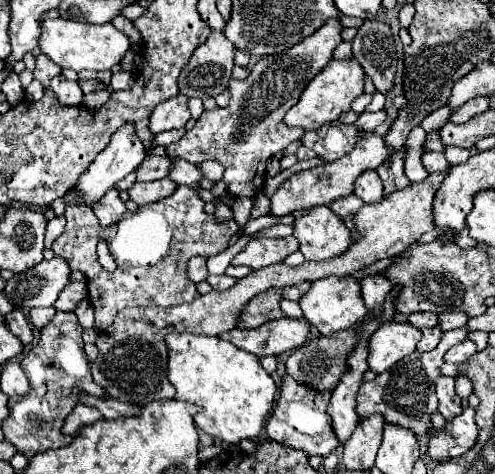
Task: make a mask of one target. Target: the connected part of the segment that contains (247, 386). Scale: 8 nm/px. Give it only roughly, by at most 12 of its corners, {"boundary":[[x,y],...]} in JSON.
{"boundary":[[169,333],[167,379],[195,425],[255,439],[277,385],[219,337]]}

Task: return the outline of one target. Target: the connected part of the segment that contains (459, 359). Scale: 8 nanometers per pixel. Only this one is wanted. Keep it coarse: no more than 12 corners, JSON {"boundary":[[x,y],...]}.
{"boundary":[[465,339],[451,347],[445,363],[463,363],[475,351],[475,343]]}

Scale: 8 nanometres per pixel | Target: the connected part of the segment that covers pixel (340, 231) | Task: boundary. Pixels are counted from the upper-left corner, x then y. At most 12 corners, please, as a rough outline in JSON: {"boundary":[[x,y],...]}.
{"boundary":[[325,205],[295,221],[307,261],[345,253],[353,239]]}

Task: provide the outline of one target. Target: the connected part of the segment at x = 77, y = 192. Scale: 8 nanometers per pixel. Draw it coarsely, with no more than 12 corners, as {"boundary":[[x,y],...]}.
{"boundary":[[133,123],[111,143],[63,197],[93,207],[135,171],[145,147]]}

